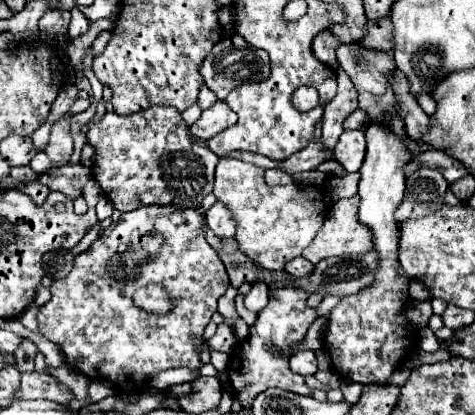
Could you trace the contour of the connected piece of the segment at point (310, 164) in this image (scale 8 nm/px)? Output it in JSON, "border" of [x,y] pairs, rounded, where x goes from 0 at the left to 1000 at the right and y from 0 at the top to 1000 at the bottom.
{"border":[[[663,311],[663,325],[655,340],[646,340],[646,349],[617,369],[617,378],[608,378],[604,388],[596,388],[592,407],[600,407],[604,417],[621,417],[621,412],[655,412],[667,407],[667,398],[688,393],[688,388],[709,388],[701,364],[688,364],[676,335],[676,311]]]}

